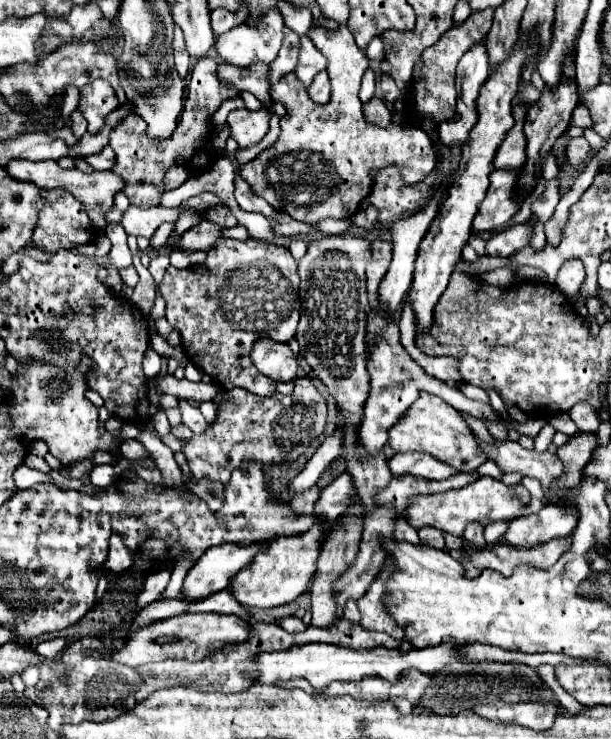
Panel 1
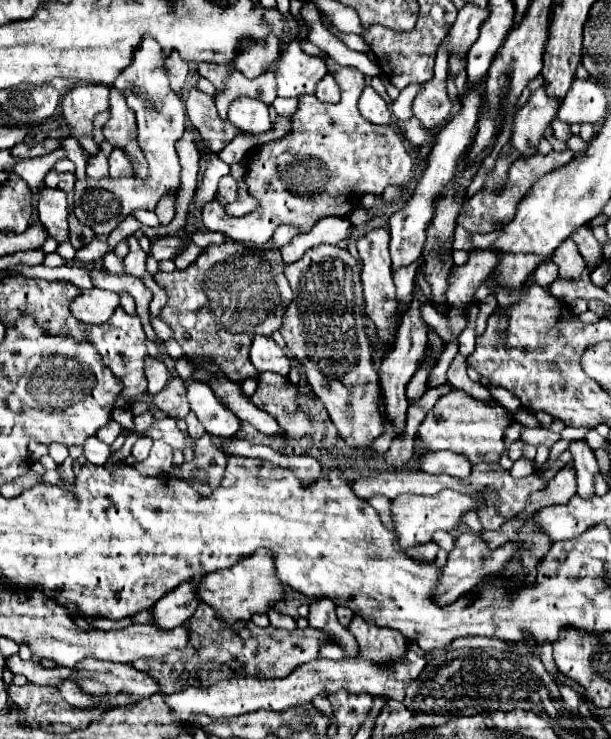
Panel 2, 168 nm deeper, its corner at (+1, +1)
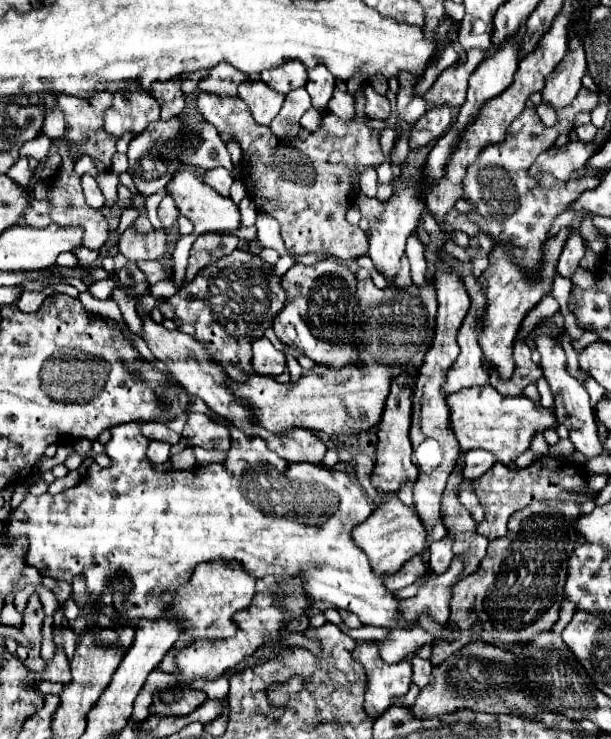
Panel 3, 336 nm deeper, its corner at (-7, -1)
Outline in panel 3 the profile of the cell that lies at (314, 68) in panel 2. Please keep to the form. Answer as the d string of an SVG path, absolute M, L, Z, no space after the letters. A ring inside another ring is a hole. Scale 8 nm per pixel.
M318 65L314 69L308 71L308 83L306 83L306 91L310 93L312 97L312 105L318 109L318 111L324 111L328 107L328 101L332 99L332 93L334 93L334 77L332 73L324 67L324 65Z

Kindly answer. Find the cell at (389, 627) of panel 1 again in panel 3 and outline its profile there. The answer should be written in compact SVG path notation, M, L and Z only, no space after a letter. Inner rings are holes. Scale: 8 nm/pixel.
M358 641L354 649L354 659L364 667L368 687L364 713L370 719L378 719L390 705L396 703L402 695L408 693L412 683L412 663L408 659L388 665L380 659L376 643Z

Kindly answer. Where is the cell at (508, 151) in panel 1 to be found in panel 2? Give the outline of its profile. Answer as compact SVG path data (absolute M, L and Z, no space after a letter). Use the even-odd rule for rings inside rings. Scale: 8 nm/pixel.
M540 87L530 95L524 105L516 109L510 145L522 157L530 157L538 151L538 143L544 137L544 131L550 121L556 117L558 105L560 103L554 97L546 95L544 87Z

